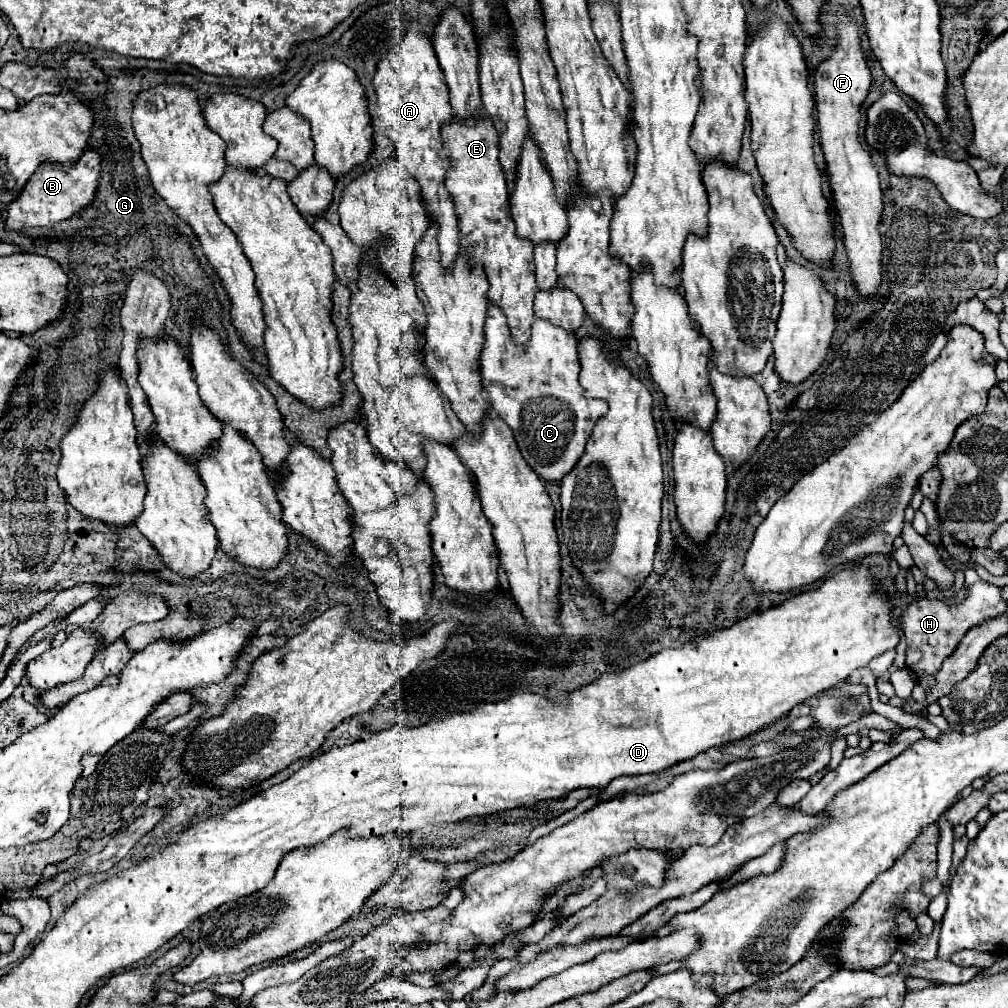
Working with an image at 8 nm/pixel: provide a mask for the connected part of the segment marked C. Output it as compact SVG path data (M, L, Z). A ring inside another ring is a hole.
M565 286L537 290L535 314L531 340L527 344L517 344L509 334L505 314L499 306L489 302L485 320L485 346L479 368L491 408L513 430L523 458L543 480L555 484L565 474L569 474L569 470L581 458L593 424L607 412L607 402L599 398L587 398L585 388L579 384L579 340L571 332L581 326L585 310L577 294L569 292Z

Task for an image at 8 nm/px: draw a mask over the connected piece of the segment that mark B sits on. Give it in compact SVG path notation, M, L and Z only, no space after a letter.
M85 150L77 162L69 166L59 162L43 162L35 174L27 180L21 194L7 206L5 228L23 230L33 226L53 226L59 220L65 220L73 214L79 214L85 206L91 204L93 194L99 182L99 160L101 156L93 150Z

